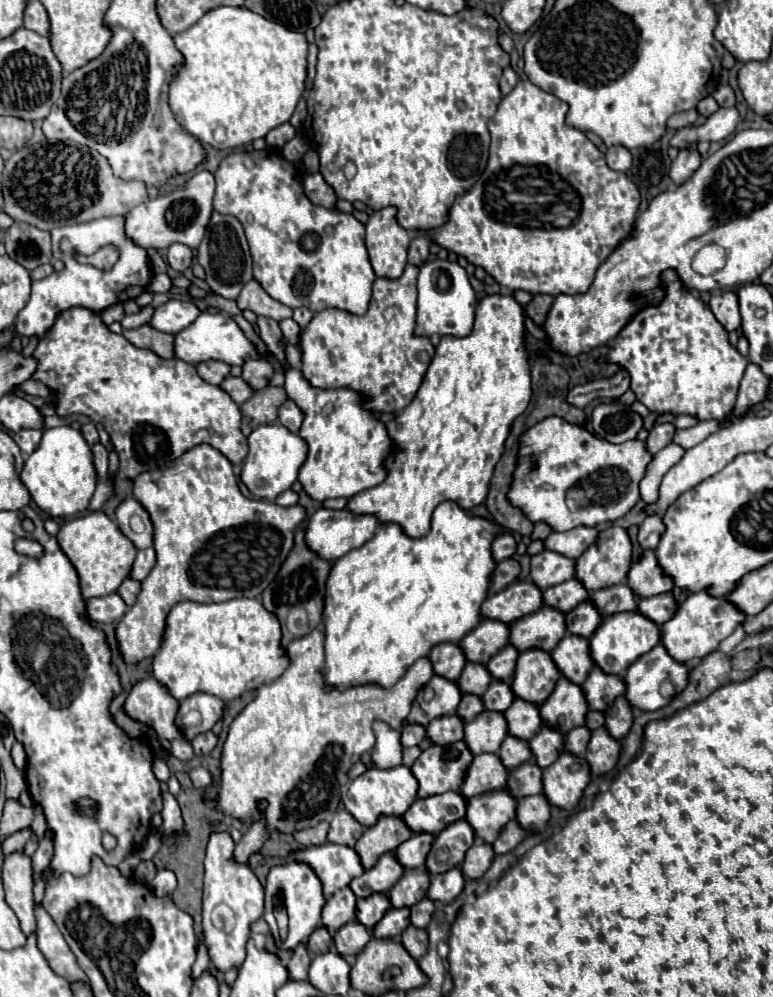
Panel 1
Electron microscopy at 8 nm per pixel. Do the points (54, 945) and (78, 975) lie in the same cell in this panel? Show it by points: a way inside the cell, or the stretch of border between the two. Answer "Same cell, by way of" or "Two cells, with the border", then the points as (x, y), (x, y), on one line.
Same cell, by way of (65, 960)

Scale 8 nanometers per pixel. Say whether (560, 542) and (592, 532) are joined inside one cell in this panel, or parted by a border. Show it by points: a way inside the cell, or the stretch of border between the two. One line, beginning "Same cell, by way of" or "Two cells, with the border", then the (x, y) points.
Same cell, by way of (585, 534)

